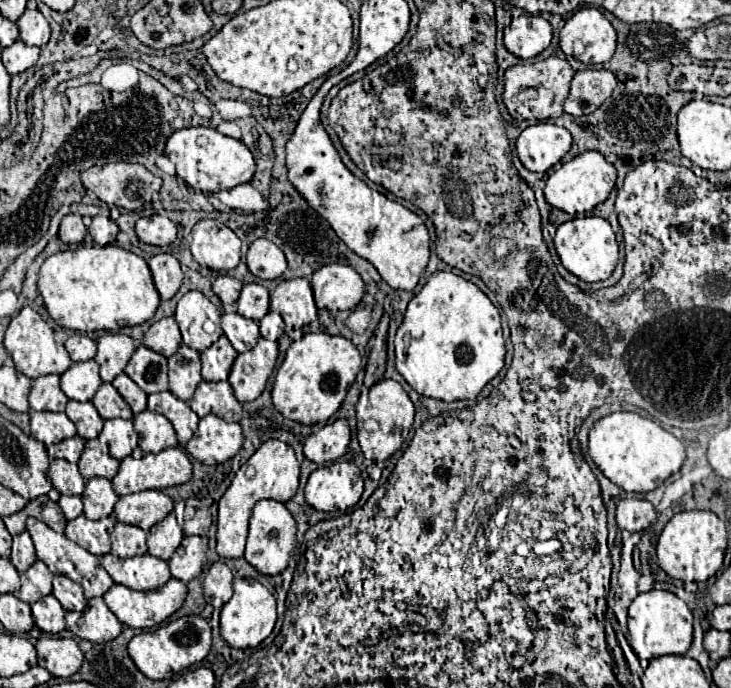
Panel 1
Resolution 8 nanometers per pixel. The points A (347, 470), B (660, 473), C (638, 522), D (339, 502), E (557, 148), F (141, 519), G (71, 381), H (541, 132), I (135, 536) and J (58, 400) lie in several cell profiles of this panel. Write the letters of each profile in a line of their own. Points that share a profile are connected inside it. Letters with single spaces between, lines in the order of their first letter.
A D
B
C
E H
F
G
I
J

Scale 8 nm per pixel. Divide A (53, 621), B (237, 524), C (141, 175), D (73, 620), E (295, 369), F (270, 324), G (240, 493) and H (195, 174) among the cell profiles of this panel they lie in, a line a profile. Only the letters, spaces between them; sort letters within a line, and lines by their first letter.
A
B G
C
D
E
F
H

